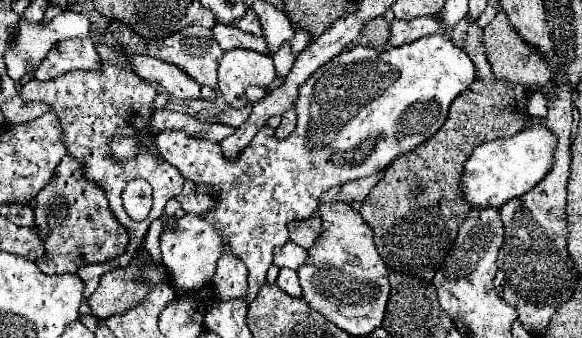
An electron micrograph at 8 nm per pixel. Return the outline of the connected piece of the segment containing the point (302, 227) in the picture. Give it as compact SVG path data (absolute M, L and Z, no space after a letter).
M312 216L312 218L300 220L300 222L288 224L290 242L294 242L294 244L298 244L302 248L314 246L314 242L320 236L320 230L322 230L322 224L320 224L320 218L318 216Z

